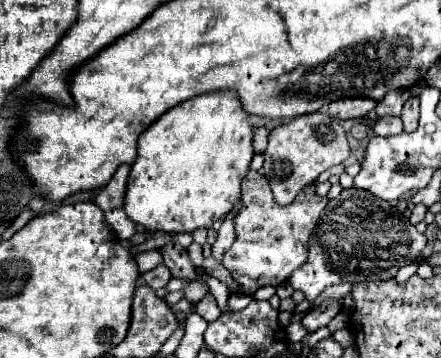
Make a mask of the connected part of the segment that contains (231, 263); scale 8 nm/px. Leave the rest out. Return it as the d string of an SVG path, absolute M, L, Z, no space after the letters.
M250 170L242 180L242 200L244 206L234 218L236 242L224 252L222 264L238 284L238 294L254 294L262 286L284 284L290 274L306 262L308 240L322 210L328 206L328 196L318 196L316 184L312 184L294 198L294 204L280 206L274 200L266 176Z

